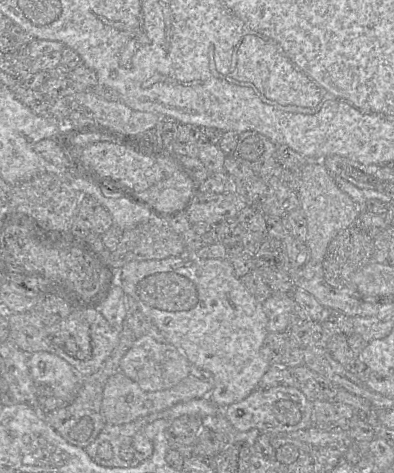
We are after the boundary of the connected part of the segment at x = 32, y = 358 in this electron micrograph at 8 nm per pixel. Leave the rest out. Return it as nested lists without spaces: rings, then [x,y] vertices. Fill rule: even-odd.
[[[50,351],[28,355],[30,374],[36,385],[49,386],[54,395],[73,400],[82,385],[82,376],[64,359]]]

